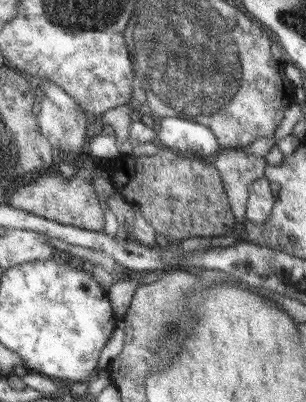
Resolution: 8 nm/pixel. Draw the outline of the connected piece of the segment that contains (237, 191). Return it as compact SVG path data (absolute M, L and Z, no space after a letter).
M223 147L209 161L221 176L235 224L241 224L246 220L250 185L265 176L265 157L246 153L244 148Z

